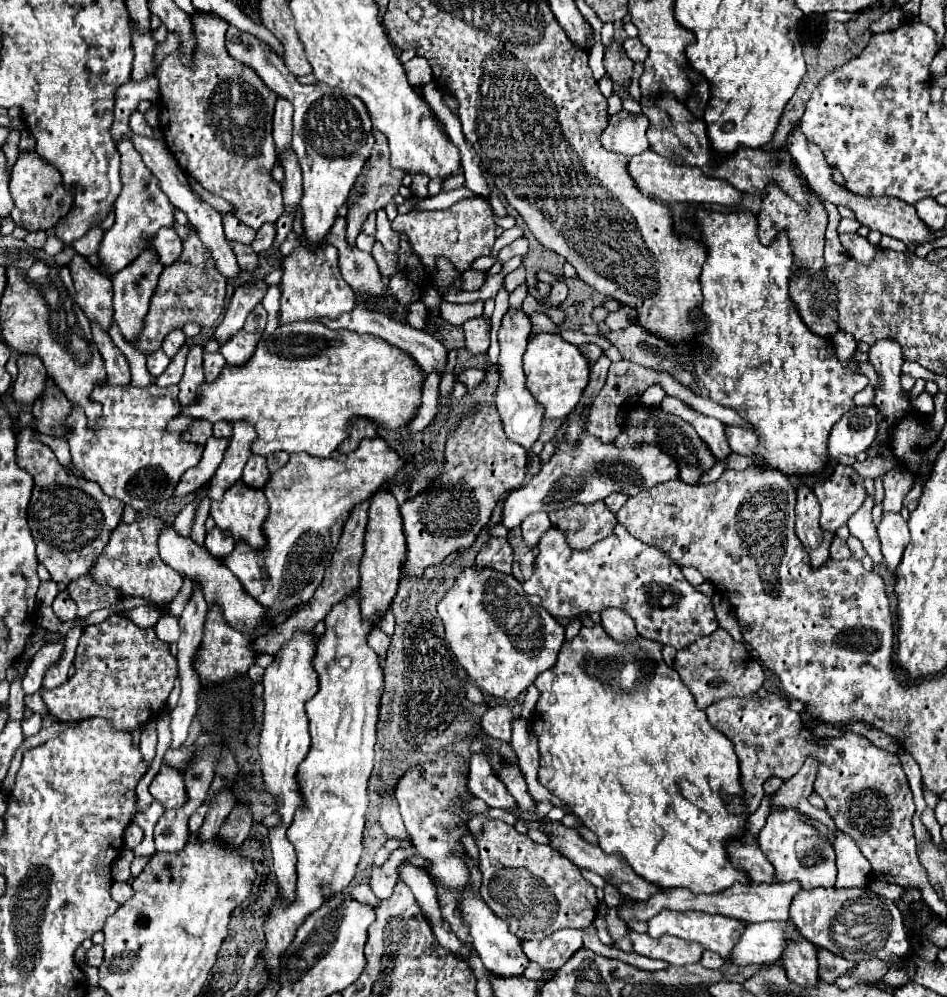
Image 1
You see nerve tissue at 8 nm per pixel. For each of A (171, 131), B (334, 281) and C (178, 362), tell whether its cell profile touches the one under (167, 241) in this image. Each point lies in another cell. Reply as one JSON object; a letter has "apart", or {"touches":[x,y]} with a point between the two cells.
{"A":"apart","B":"apart","C":"apart"}

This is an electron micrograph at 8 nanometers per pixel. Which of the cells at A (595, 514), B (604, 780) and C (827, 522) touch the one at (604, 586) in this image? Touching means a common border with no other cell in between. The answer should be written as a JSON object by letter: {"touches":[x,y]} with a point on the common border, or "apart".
{"A":{"touches":[582,550]},"B":{"touches":[651,639]},"C":"apart"}

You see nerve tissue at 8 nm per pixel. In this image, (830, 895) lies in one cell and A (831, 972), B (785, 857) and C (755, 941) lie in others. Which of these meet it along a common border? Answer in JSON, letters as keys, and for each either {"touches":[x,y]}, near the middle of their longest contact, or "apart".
{"A":{"touches":[836,954]},"B":{"touches":[818,886]},"C":{"touches":[795,927]}}

